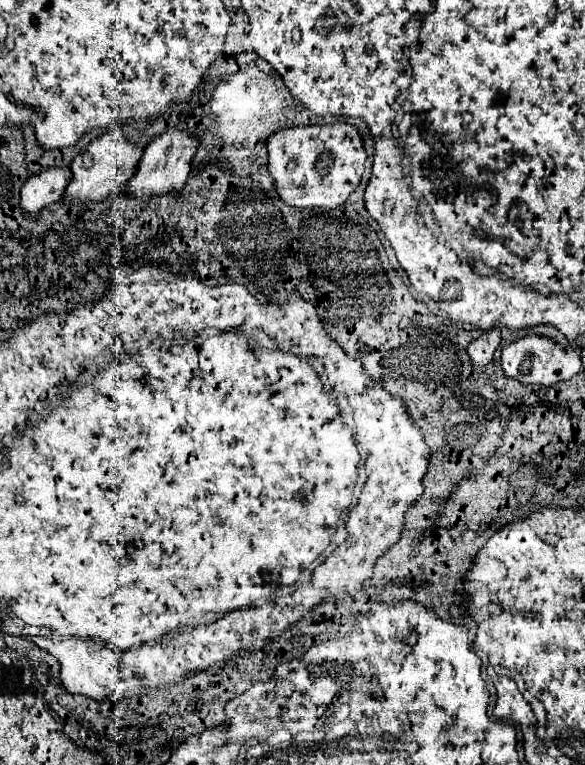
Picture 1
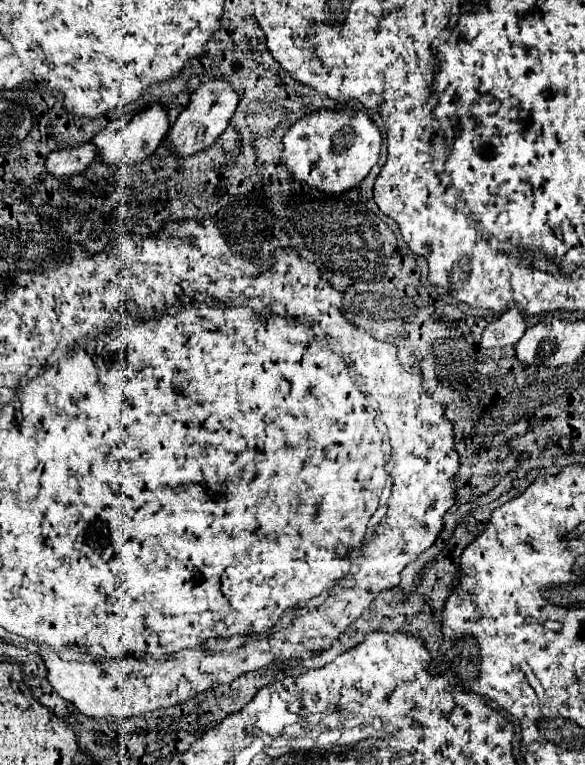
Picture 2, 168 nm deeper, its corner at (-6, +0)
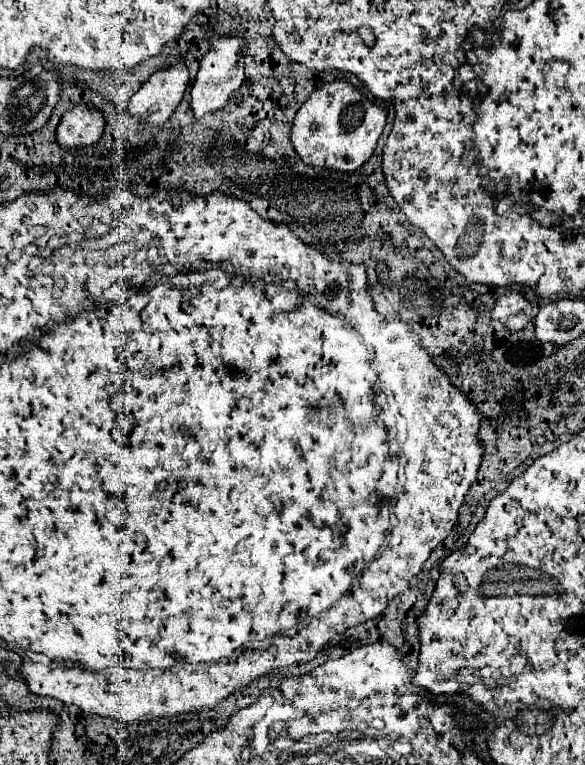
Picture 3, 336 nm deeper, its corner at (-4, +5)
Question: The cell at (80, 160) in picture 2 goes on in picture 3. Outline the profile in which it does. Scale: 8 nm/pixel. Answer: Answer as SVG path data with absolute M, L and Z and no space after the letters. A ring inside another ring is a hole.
M78 104L62 116L58 126L58 142L66 148L90 146L98 142L106 126L106 120L98 108Z

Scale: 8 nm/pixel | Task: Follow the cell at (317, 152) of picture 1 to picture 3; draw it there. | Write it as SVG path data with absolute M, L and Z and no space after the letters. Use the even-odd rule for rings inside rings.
M328 82L316 88L296 112L292 126L292 144L302 162L306 162L308 166L354 172L370 160L376 142L384 130L386 114L386 108L376 106L350 82Z

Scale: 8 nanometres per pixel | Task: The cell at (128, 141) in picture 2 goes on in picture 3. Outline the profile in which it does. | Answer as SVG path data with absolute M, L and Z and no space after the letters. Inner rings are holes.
M184 60L156 70L130 98L128 114L140 118L142 122L162 126L180 104L188 82L190 76Z

